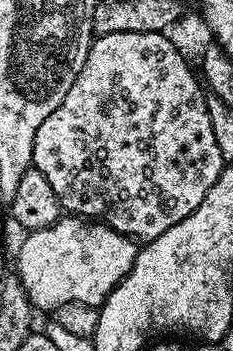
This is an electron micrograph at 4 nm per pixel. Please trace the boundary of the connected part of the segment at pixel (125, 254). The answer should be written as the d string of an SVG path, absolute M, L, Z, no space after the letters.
M63 217L48 229L31 231L18 251L16 274L39 312L53 313L60 305L83 303L99 308L120 285L136 261L140 247L107 223L85 217Z

